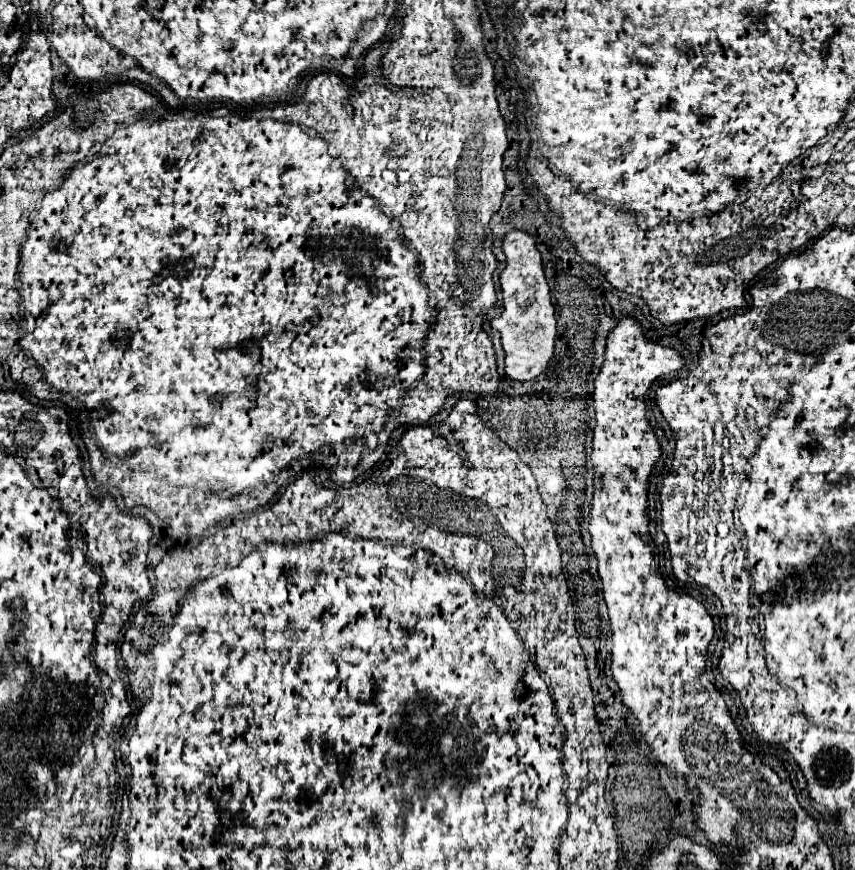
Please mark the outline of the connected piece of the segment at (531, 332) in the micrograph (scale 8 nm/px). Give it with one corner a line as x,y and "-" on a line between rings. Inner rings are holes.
508,231
502,247
508,261
500,275
504,307
500,319
492,319
492,327
502,337
506,351
506,375
516,381
532,381
548,369
554,355
556,311
550,299
550,287
544,277
544,267
534,237
524,231

